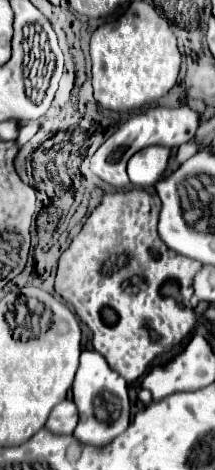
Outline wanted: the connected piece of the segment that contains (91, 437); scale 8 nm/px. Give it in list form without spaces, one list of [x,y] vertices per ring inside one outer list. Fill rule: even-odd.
[[[95,350],[81,352],[81,365],[73,381],[73,401],[79,409],[79,423],[73,435],[81,443],[107,445],[117,435],[121,435],[129,425],[131,405],[129,405],[129,395],[127,395],[127,381],[117,371],[113,371],[107,365],[105,357]]]

